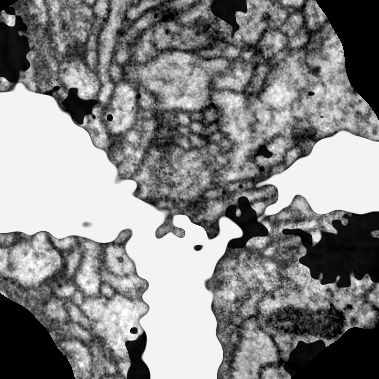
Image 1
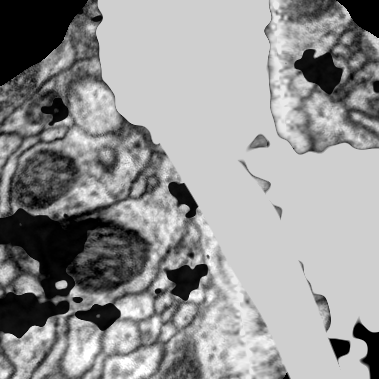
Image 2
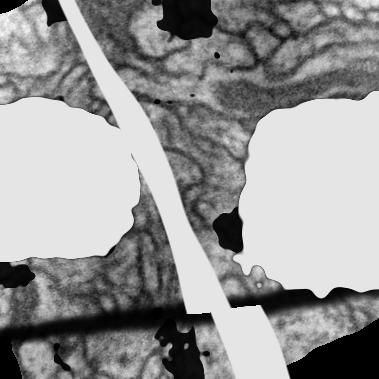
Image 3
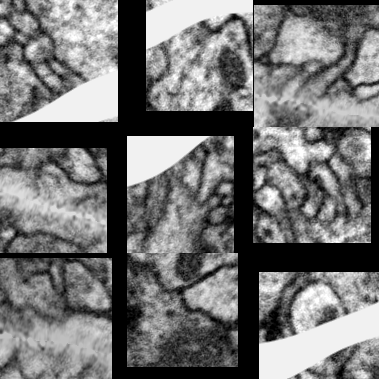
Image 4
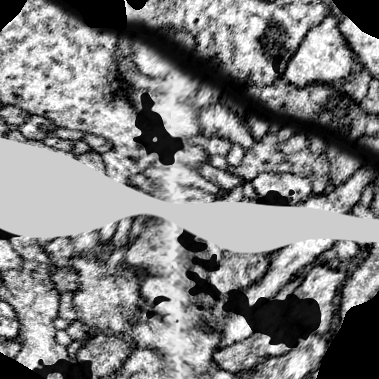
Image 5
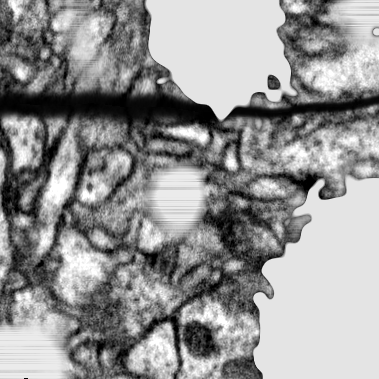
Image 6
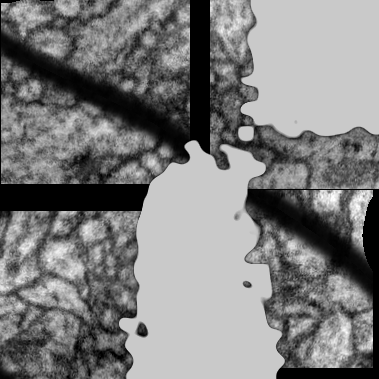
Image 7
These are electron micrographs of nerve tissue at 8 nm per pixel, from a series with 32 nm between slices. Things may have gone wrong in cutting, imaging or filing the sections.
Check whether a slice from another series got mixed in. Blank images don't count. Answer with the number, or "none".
2

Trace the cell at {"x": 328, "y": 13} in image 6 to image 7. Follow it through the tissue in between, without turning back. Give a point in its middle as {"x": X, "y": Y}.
{"x": 26, "y": 15}

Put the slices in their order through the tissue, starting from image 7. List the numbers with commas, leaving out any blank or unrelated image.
7, 6, 5, 4, 3, 1

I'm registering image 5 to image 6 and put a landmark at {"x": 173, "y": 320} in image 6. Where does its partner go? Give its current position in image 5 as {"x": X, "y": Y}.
{"x": 283, "y": 76}

